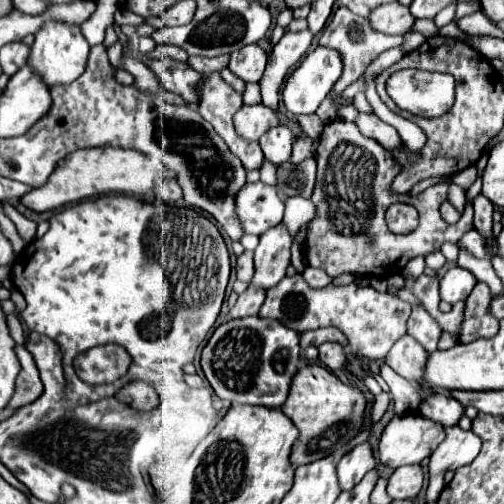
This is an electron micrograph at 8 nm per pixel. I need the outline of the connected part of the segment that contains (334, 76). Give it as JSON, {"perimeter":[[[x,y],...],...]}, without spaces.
{"perimeter":[[[318,46],[316,50],[306,54],[306,58],[300,62],[300,66],[286,78],[284,90],[282,90],[282,102],[284,102],[286,110],[292,112],[294,116],[314,114],[316,108],[320,106],[320,102],[326,98],[326,94],[332,90],[332,86],[340,78],[340,74],[342,74],[340,54],[336,50],[332,50],[332,48]]]}

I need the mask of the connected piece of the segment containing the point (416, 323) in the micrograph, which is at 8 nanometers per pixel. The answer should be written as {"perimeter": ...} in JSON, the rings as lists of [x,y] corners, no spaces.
{"perimeter":[[[412,304],[412,314],[410,314],[406,326],[408,326],[408,334],[412,338],[416,338],[430,354],[436,350],[436,344],[438,344],[442,330],[422,304]]]}

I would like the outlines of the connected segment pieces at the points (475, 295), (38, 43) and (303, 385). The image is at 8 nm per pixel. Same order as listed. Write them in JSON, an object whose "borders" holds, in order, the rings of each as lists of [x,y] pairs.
{"borders":[[[[478,282],[466,300],[462,342],[472,342],[476,338],[492,338],[498,330],[498,320],[488,314],[488,302],[492,300],[490,290],[484,282]]],[[[46,22],[42,30],[36,34],[34,46],[28,56],[28,66],[34,70],[34,74],[46,82],[46,86],[56,84],[70,84],[74,82],[86,68],[90,46],[86,38],[80,34],[78,26],[66,26],[60,22]]],[[[316,364],[300,366],[296,376],[292,378],[288,400],[280,406],[280,410],[292,420],[292,424],[300,432],[298,440],[292,446],[290,462],[294,466],[300,466],[336,454],[362,430],[364,408],[366,400],[358,388],[340,382],[332,372],[328,372],[322,366]]]]}

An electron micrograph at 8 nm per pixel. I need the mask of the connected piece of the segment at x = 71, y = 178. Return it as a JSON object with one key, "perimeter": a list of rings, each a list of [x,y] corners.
{"perimeter":[[[84,148],[68,154],[68,158],[60,160],[56,170],[50,174],[48,182],[40,188],[32,188],[30,194],[26,194],[20,202],[34,210],[34,212],[46,212],[56,210],[60,206],[78,202],[82,198],[118,192],[118,194],[132,194],[142,196],[154,190],[154,184],[158,180],[158,166],[144,154],[136,150],[124,150],[124,148]]]}

